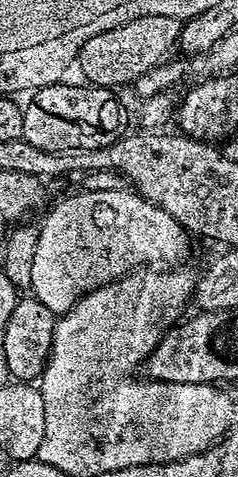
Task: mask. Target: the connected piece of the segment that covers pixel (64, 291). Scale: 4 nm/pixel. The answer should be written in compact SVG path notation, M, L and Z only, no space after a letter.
M117 188L99 193L81 190L75 193L75 196L60 201L38 228L29 291L33 299L41 302L48 311L55 314L64 313L80 297L87 296L92 290L103 288L114 280L121 280L135 270L142 270L147 266L174 266L185 258L191 240L186 229L181 228L167 212L155 207L136 192Z

